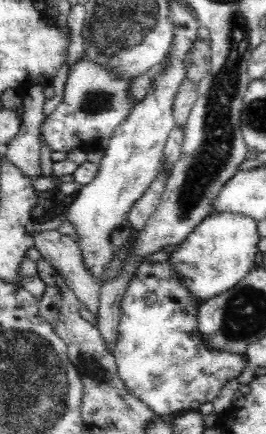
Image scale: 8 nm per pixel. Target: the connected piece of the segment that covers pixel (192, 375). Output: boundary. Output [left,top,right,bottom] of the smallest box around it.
[112,262,247,417]

